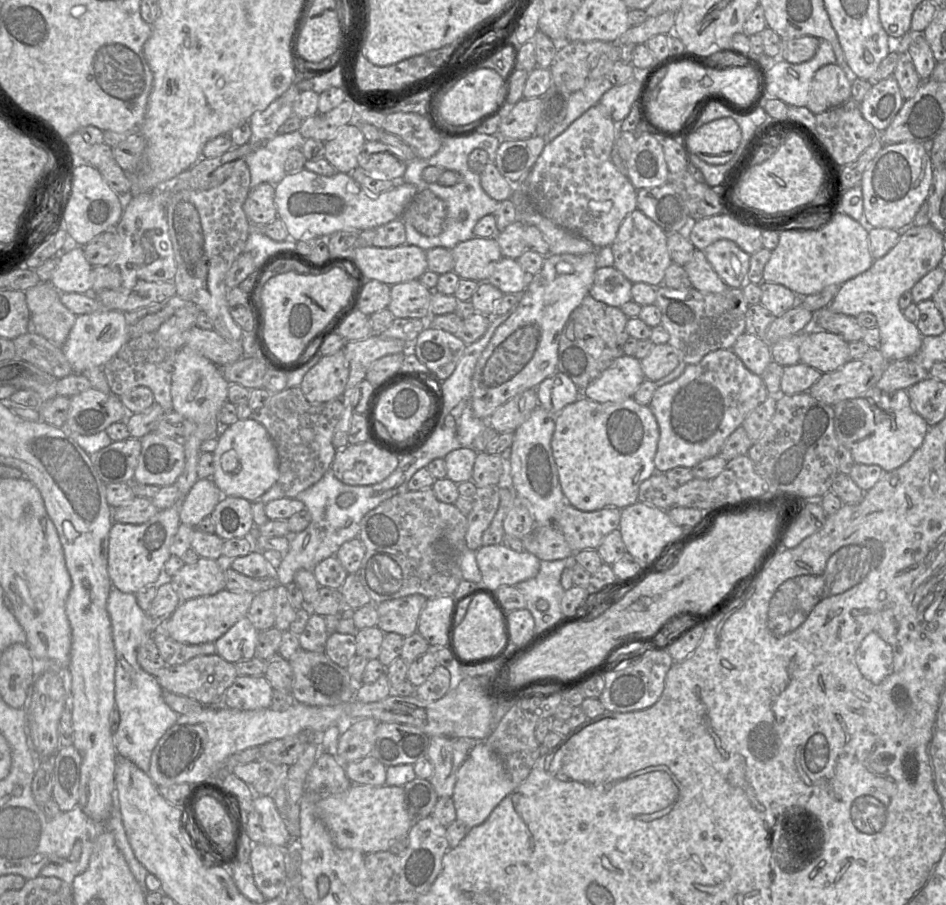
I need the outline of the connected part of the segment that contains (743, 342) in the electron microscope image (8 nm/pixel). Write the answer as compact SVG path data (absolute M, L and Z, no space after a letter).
M746 332L738 337L732 350L748 370L759 376L772 361L771 345L765 339Z

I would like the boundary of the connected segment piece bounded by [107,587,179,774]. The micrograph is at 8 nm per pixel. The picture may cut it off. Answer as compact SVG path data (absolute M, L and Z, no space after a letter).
M112 587L107 599L107 611L116 653L115 707L120 714L118 729L113 734L115 748L117 754L149 774L153 749L165 732L175 724L179 715L165 702L164 689L156 677L145 672L137 661L138 646L151 635L144 630L145 611L139 607L135 594L124 593Z

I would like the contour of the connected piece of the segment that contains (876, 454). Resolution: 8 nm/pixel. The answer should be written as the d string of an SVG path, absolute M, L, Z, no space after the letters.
M872 387L857 398L838 402L834 409L834 429L839 445L851 452L854 463L878 465L885 472L905 464L922 445L929 425L912 407L906 390L892 393Z

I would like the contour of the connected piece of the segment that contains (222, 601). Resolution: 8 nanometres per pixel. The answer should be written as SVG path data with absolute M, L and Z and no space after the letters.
M224 588L213 595L182 601L166 620L166 630L171 638L184 644L215 642L247 615L254 596L251 592L238 593Z

